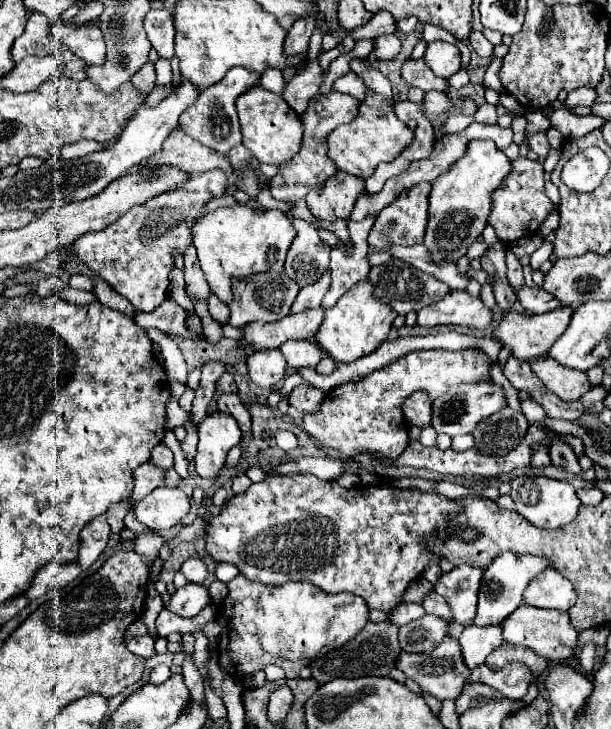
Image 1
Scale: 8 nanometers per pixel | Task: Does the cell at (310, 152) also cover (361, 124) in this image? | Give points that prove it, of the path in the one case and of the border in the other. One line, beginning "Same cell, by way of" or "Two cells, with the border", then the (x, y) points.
Two cells, with the border (338, 171), (337, 165), (327, 154), (327, 136), (337, 126), (348, 124), (357, 116), (360, 101)

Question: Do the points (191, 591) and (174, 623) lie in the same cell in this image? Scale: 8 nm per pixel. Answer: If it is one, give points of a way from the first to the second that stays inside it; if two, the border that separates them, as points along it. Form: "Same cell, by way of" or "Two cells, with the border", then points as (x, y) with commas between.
Two cells, with the border (164, 609), (169, 609), (183, 618), (193, 618), (193, 616), (196, 616), (201, 610), (209, 606), (212, 606), (216, 611)

